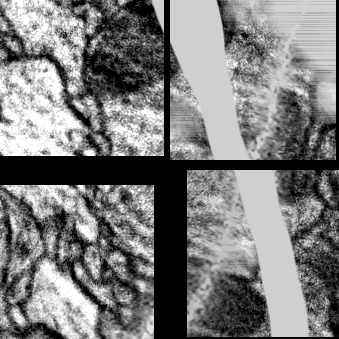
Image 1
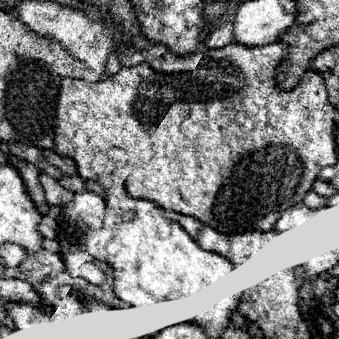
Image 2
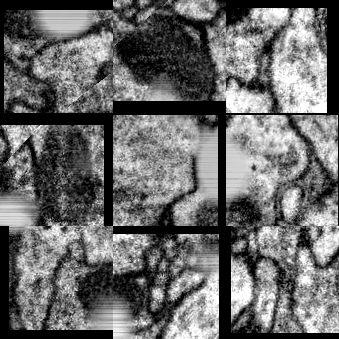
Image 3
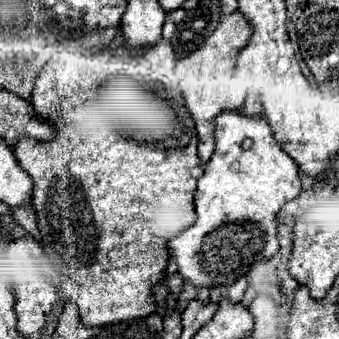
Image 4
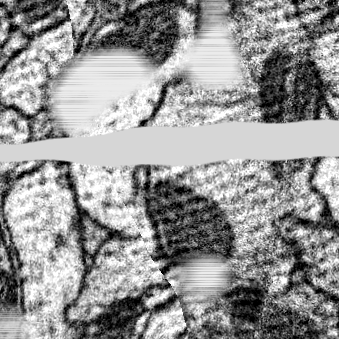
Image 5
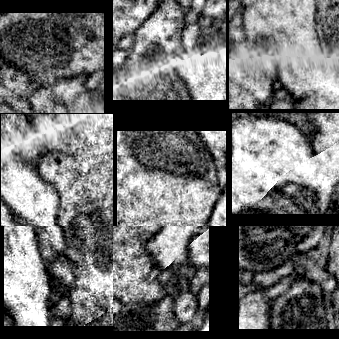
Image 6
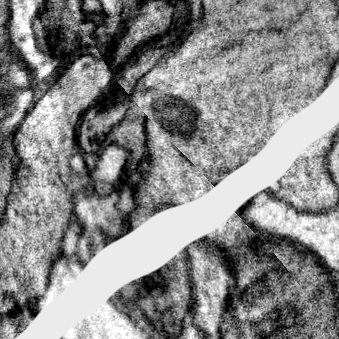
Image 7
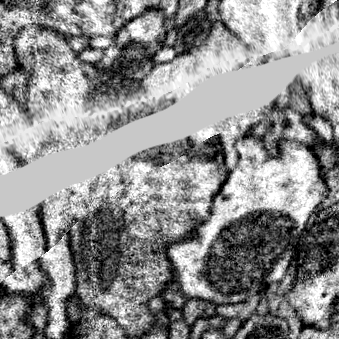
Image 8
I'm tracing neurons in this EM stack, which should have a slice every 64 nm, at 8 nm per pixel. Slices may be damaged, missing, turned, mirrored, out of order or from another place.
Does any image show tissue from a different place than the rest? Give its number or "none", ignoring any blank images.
7

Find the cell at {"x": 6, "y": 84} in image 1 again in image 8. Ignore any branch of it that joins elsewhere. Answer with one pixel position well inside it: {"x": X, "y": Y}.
{"x": 267, "y": 200}

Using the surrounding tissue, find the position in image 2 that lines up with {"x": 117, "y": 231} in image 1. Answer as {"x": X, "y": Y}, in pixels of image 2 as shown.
{"x": 100, "y": 183}

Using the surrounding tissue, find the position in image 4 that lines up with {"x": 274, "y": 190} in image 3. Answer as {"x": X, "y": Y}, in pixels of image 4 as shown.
{"x": 271, "y": 212}

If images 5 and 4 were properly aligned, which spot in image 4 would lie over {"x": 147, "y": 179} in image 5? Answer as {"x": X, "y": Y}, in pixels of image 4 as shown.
{"x": 197, "y": 153}

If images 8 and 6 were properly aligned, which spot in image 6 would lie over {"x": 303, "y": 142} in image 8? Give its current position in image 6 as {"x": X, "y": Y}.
{"x": 293, "y": 126}

